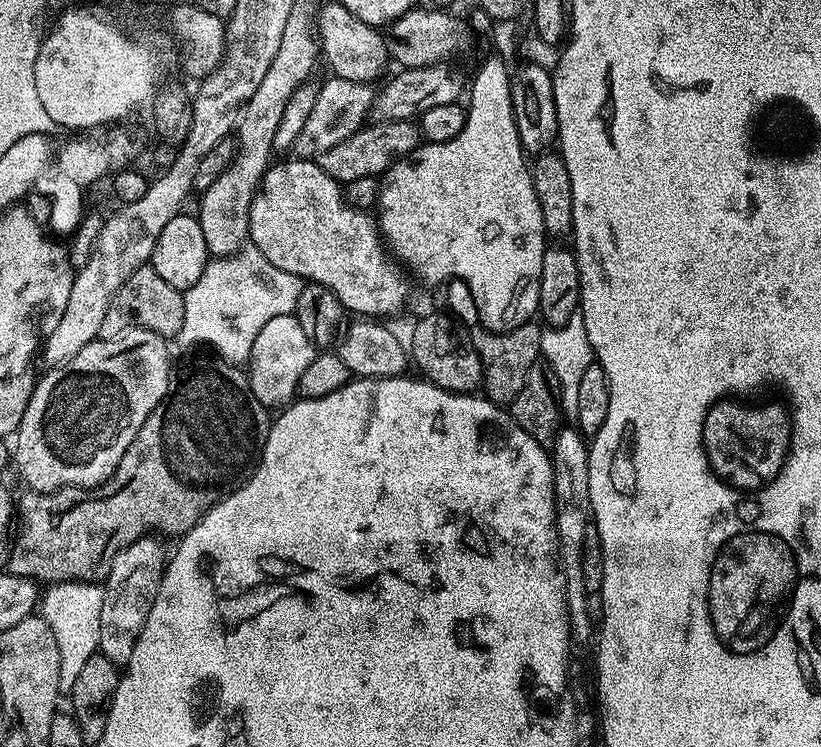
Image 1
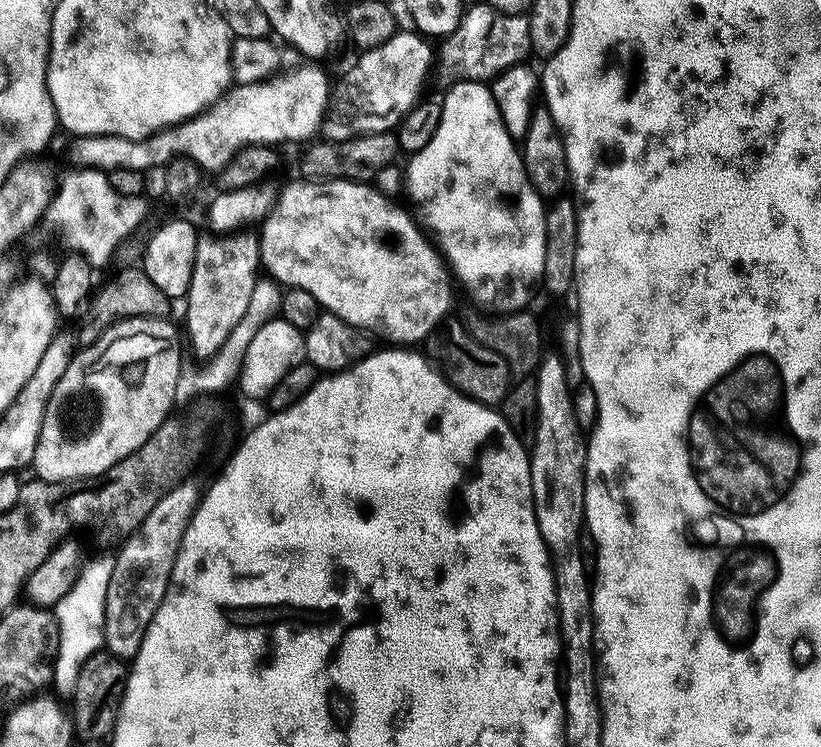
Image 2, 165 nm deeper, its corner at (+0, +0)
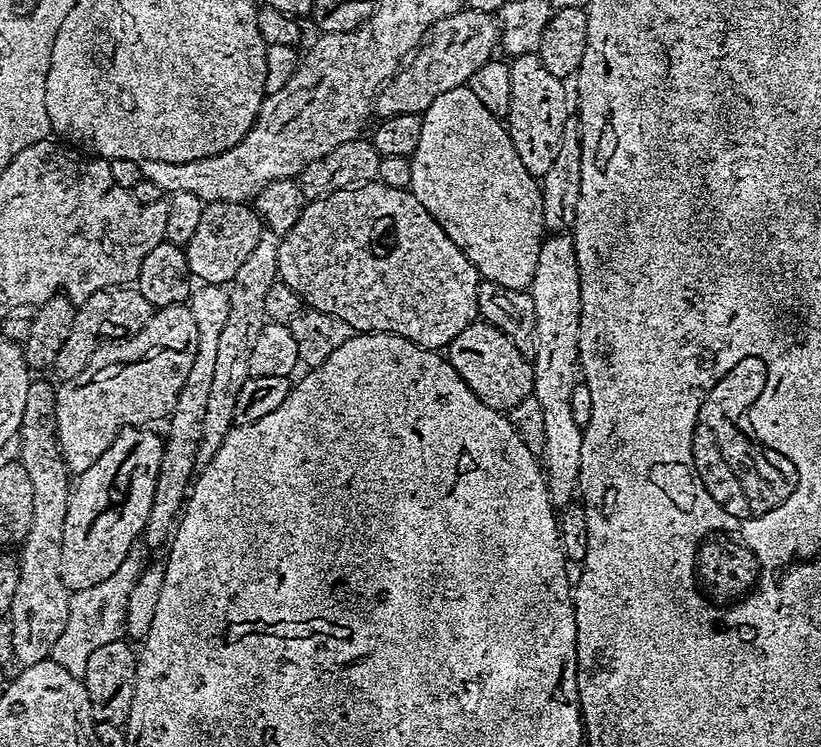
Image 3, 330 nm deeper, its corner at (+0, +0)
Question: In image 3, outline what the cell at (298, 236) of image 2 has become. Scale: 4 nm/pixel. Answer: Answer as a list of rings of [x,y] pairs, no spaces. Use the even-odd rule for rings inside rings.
[[[373,182],[361,184],[359,188],[343,188],[329,196],[320,196],[317,200],[305,203],[298,222],[291,224],[287,231],[289,232],[283,233],[278,246],[279,279],[286,286],[293,288],[307,307],[317,308],[320,312],[342,318],[342,322],[350,322],[350,326],[357,333],[388,332],[392,336],[406,338],[423,348],[444,350],[450,341],[458,338],[458,334],[462,334],[462,330],[466,330],[466,326],[470,326],[473,320],[477,319],[478,286],[482,279],[480,271],[473,266],[470,258],[466,258],[466,254],[462,254],[458,246],[454,246],[454,242],[450,242],[446,230],[438,226],[438,222],[426,210],[426,206],[422,206],[422,202],[418,202],[418,198],[407,188],[391,188]]]

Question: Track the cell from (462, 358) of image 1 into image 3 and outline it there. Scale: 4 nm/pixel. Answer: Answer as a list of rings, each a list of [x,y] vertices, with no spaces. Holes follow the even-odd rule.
[[[482,319],[473,320],[458,338],[454,338],[447,346],[446,359],[454,370],[470,386],[472,393],[486,406],[490,406],[495,412],[507,412],[522,398],[532,395],[532,383],[536,377],[534,364],[529,357],[524,356],[502,330],[490,326]]]

